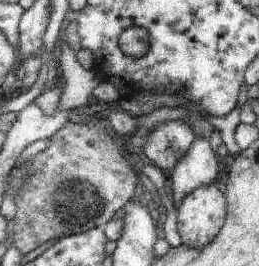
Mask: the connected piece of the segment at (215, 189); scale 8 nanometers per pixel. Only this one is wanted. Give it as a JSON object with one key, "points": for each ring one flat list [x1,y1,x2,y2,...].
{"points":[[217,185,197,188,179,207,178,232,189,248,207,248,226,226,228,196]]}

